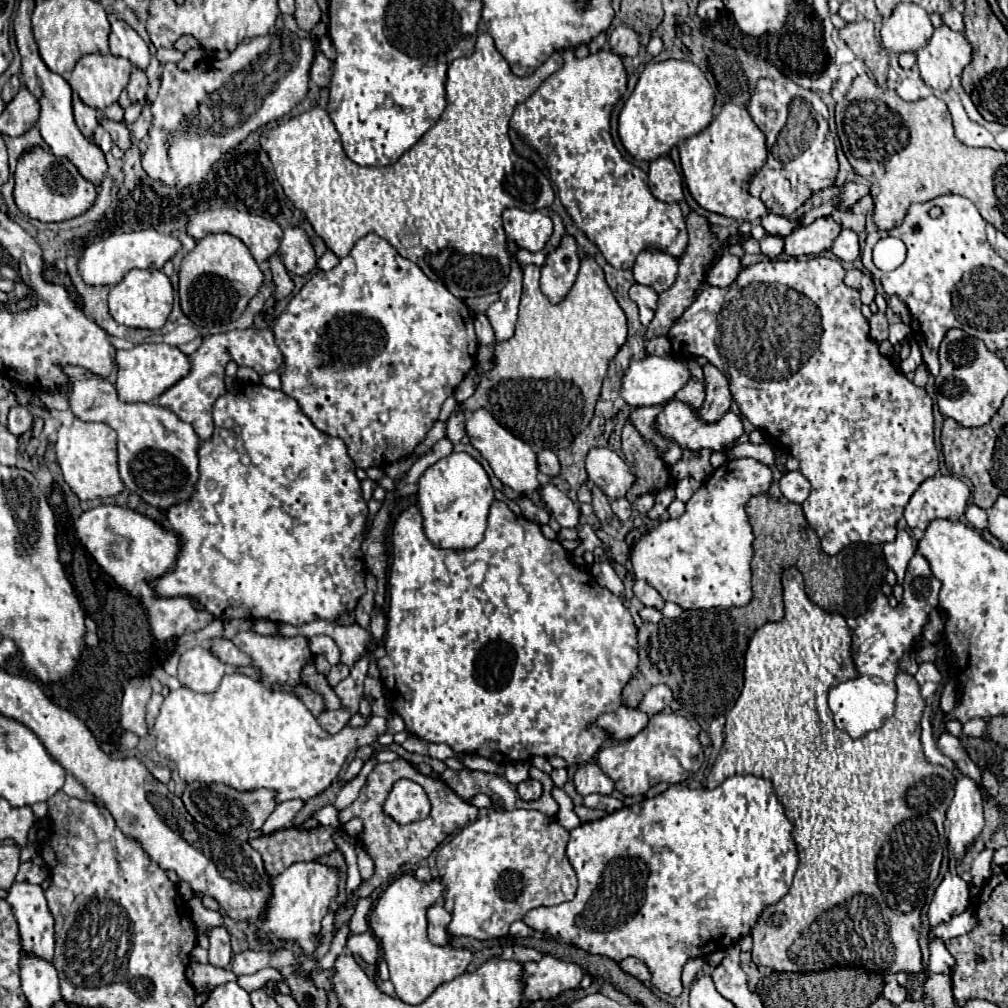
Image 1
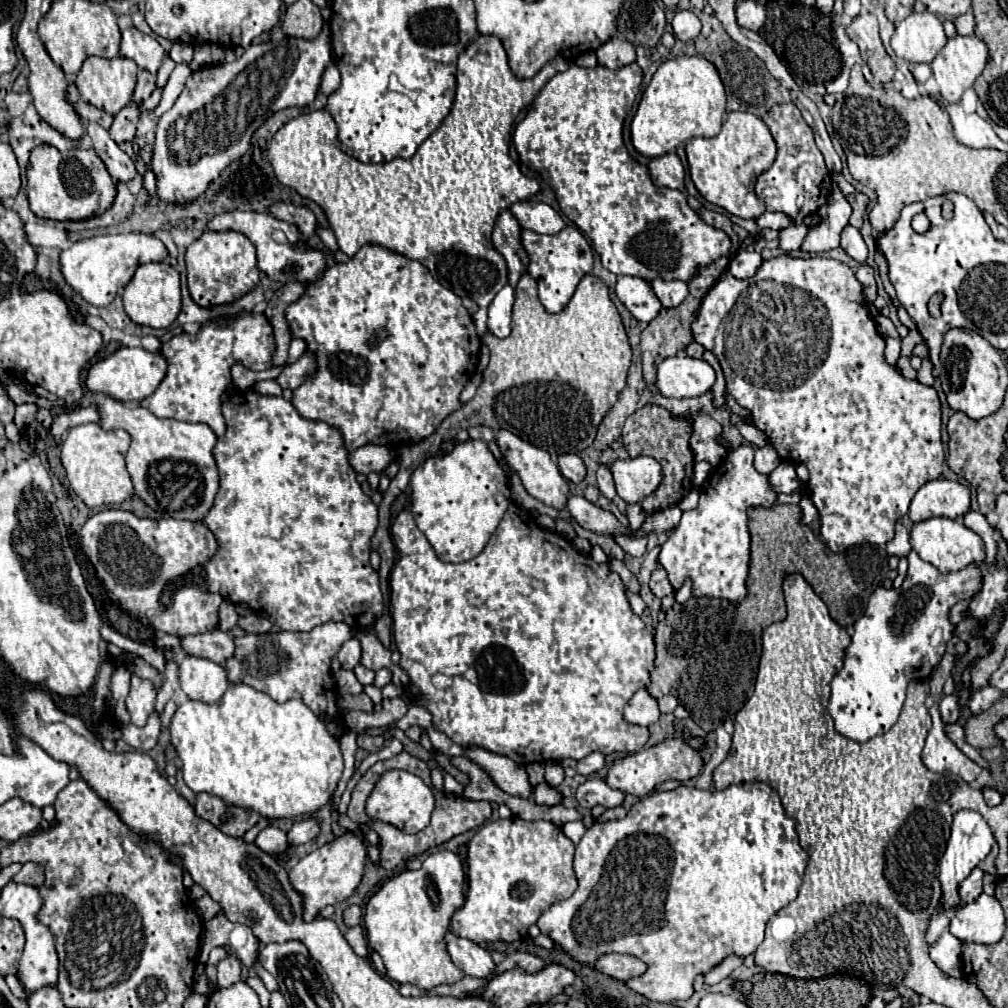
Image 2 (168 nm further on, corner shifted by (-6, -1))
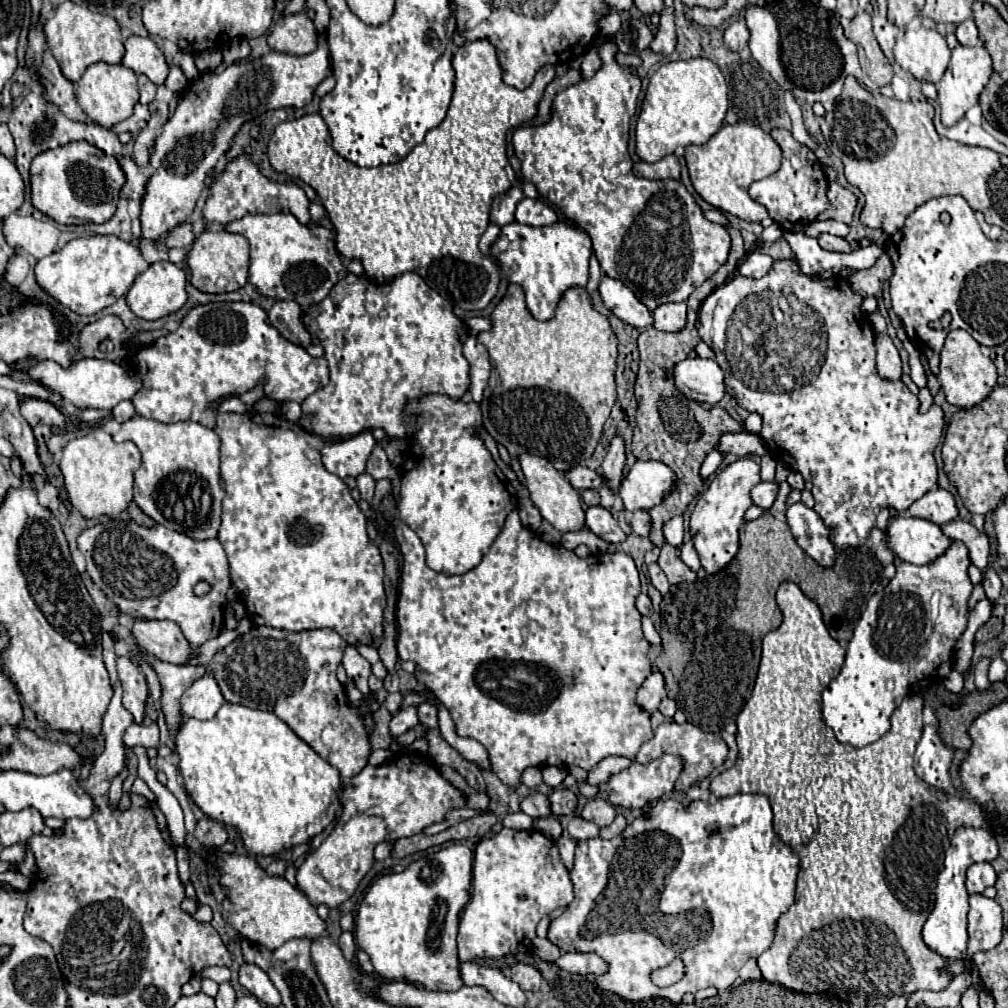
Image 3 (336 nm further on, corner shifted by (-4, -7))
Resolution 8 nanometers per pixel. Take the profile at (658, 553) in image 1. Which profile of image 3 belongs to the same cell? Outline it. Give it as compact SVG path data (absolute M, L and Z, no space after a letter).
M738 458L736 462L728 464L722 468L714 480L708 484L708 488L700 494L696 508L690 516L690 540L694 544L694 550L700 556L702 568L708 574L716 574L724 570L734 556L738 554L740 540L738 540L738 530L744 524L744 514L752 506L750 490L760 482L760 466L756 458Z

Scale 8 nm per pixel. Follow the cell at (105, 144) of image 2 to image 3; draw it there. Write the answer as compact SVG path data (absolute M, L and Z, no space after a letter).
M116 156L116 160L120 162L120 166L122 166L124 174L126 174L126 184L124 184L122 192L124 192L128 198L132 198L132 200L140 198L140 196L144 194L144 188L146 188L148 178L138 170L138 166L136 166L130 158Z

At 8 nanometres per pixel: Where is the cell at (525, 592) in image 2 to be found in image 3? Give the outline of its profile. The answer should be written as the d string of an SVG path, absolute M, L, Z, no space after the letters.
M512 510L512 514L508 514L500 534L492 542L490 550L484 554L482 562L466 574L448 576L448 574L440 574L440 572L434 572L432 568L428 568L424 546L422 546L418 534L402 522L394 526L394 540L398 542L398 548L402 552L400 596L398 596L398 604L396 604L398 656L400 656L400 660L412 660L416 664L416 670L414 670L416 680L420 684L424 684L448 708L448 712L456 724L458 736L474 738L488 750L492 768L504 784L518 786L522 772L530 766L538 766L538 768L580 766L584 770L590 770L606 756L626 756L626 758L634 760L640 746L654 736L654 732L650 728L648 714L642 712L634 702L638 688L648 678L648 674L652 674L652 666L650 666L650 658L648 658L650 644L642 634L640 612L634 606L634 598L640 592L640 578L638 578L636 564L628 554L606 552L600 556L592 554L590 558L582 560L572 550L566 550L562 544L548 544L548 542L540 540L540 536L536 536L536 532L532 532L532 530L528 532L522 526L516 510Z

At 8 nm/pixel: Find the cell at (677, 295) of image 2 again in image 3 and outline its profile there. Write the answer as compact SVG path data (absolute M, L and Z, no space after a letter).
M666 302L654 310L654 326L664 332L682 330L686 324L686 302Z

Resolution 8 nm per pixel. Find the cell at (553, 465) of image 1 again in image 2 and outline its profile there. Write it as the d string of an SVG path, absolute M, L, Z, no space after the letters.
M562 454L558 458L558 468L560 468L562 476L566 480L570 480L570 482L578 484L578 482L582 482L586 478L586 466L584 466L582 458L576 456L576 454Z

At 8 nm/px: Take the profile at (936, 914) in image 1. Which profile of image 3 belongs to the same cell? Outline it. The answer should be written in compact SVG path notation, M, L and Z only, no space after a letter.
M988 862L972 864L966 872L966 890L968 894L982 894L988 886L994 886L998 872Z

